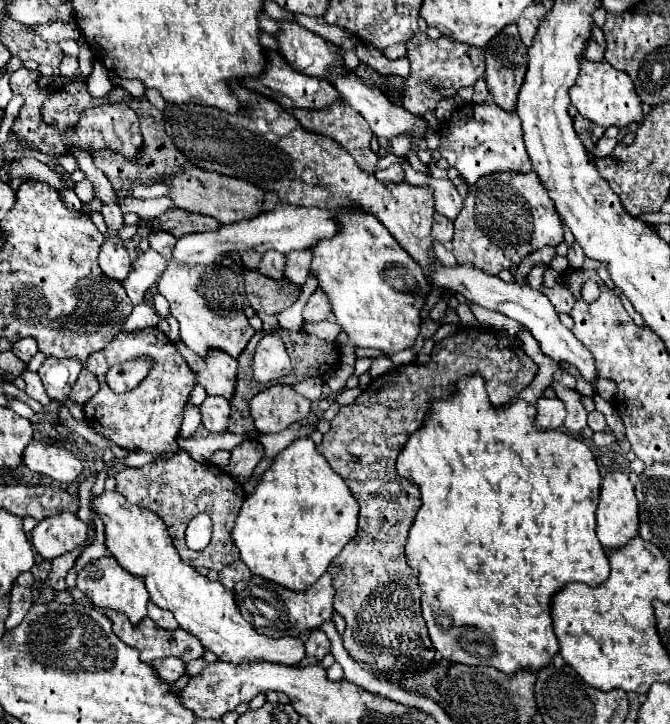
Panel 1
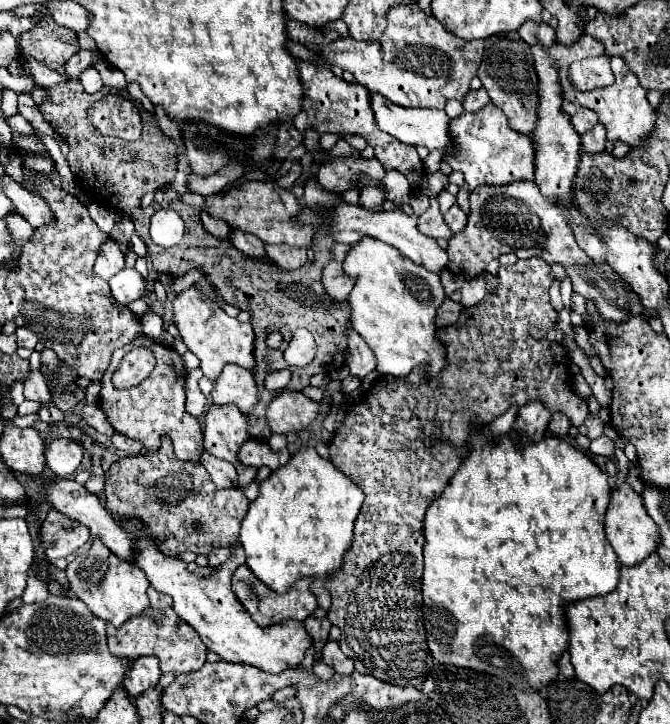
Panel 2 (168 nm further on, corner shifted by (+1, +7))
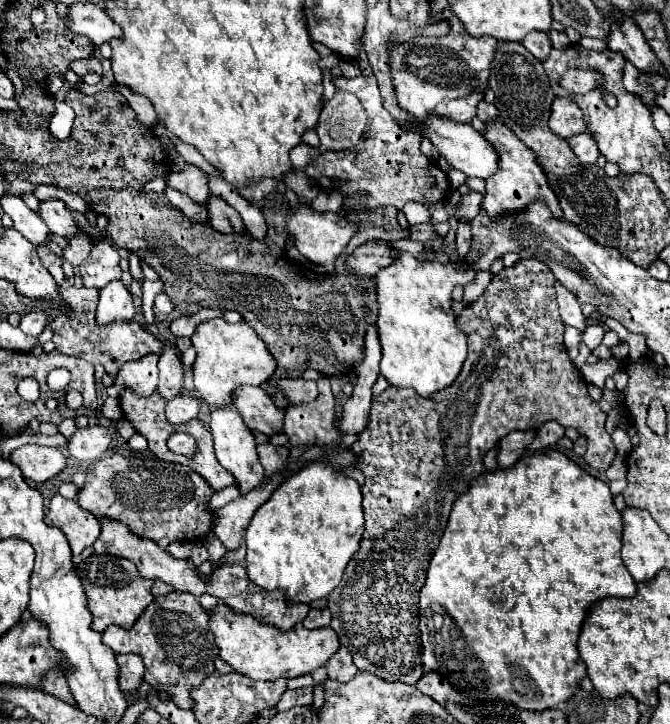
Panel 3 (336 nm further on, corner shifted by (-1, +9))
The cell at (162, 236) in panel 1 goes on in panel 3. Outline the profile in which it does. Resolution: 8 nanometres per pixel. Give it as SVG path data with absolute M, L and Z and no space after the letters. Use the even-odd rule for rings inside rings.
M223 317L209 319L205 323L199 323L195 333L191 335L191 343L197 349L195 359L195 389L199 395L211 403L211 405L229 405L231 393L239 385L261 385L265 383L277 363L267 351L261 337L253 331L253 327L247 327L247 323L231 325Z

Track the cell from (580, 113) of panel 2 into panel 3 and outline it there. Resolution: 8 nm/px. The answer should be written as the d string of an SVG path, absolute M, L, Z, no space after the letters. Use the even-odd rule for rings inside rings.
M557 97L551 105L551 117L549 117L549 127L553 133L561 137L571 137L577 133L587 131L587 123L583 123L583 113L577 107L575 101Z

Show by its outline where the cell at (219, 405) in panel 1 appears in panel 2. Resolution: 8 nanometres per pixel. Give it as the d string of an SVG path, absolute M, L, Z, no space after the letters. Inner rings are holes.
M213 405L205 413L203 435L205 435L203 437L205 451L209 451L217 459L235 465L239 473L239 487L247 487L257 475L255 467L245 467L237 457L241 445L251 439L247 417L237 407Z

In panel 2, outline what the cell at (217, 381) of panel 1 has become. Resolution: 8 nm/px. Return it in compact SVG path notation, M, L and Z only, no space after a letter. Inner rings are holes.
M227 365L221 371L221 377L217 377L211 397L215 405L235 405L243 415L253 415L253 409L257 405L257 387L253 373L237 365Z

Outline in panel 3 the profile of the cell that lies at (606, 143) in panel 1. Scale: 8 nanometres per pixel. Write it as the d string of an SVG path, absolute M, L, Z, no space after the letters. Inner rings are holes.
M585 131L585 133L579 133L579 135L573 135L571 139L567 139L571 149L575 151L577 159L581 163L595 163L597 157L599 157L599 149L597 149L597 143L593 141L593 135L591 131Z

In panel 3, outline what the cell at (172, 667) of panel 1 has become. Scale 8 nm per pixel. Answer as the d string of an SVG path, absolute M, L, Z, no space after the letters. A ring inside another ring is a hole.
M117 655L117 663L121 667L121 691L125 695L137 695L143 683L143 659L139 659L139 655Z

